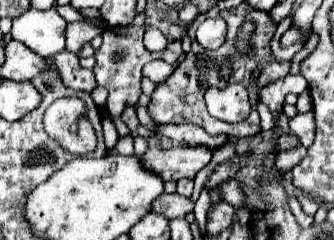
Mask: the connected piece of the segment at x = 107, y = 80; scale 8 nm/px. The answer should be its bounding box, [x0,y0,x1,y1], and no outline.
[95,26,183,118]

